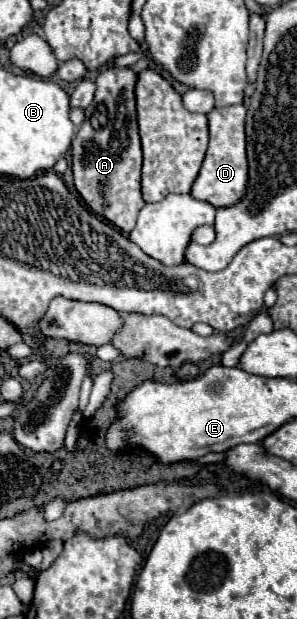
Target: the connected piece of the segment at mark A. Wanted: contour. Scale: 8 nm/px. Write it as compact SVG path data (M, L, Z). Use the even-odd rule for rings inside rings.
M130 67L102 71L96 79L94 101L86 107L86 119L72 141L74 189L96 215L116 225L122 233L134 229L136 217L144 207L140 193L142 151L136 125L134 85L136 73L132 73Z

